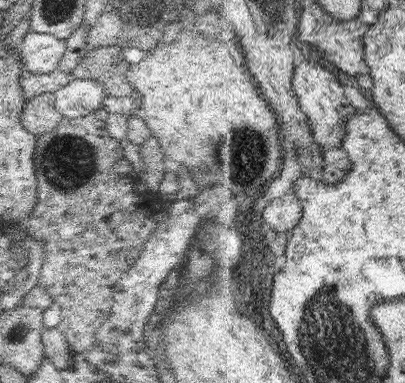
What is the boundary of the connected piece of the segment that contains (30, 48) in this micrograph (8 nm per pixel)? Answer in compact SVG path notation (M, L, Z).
M30 33L22 42L20 59L32 73L50 73L66 51L66 42L46 33Z

